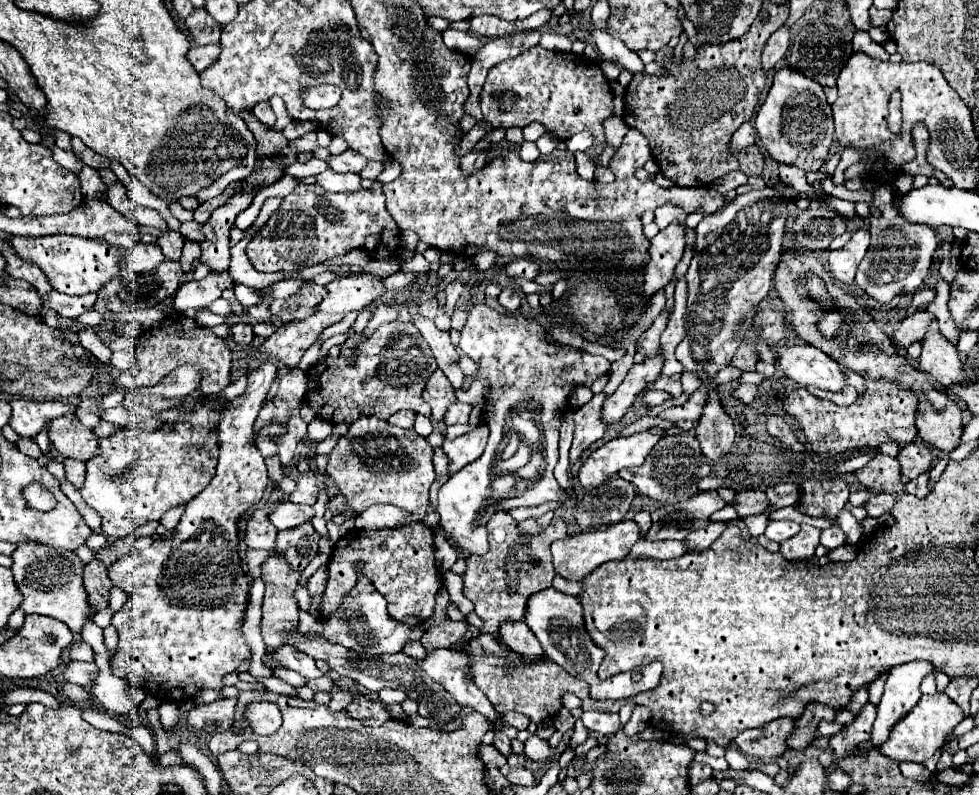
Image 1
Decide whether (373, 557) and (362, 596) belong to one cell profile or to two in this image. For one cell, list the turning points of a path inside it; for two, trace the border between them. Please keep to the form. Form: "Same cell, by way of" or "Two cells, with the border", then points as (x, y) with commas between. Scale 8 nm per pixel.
Two cells, with the border (343, 600), (355, 589), (361, 573), (368, 577), (368, 580), (376, 588), (377, 593), (380, 593), (381, 597), (383, 597)

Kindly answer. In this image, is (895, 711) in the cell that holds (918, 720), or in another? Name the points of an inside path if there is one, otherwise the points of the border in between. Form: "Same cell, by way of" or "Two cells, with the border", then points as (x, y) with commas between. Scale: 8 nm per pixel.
Two cells, with the border (879, 749), (881, 745), (884, 745), (884, 742), (888, 741), (892, 728), (898, 722), (901, 722), (902, 718), (907, 717), (911, 713), (923, 695)

